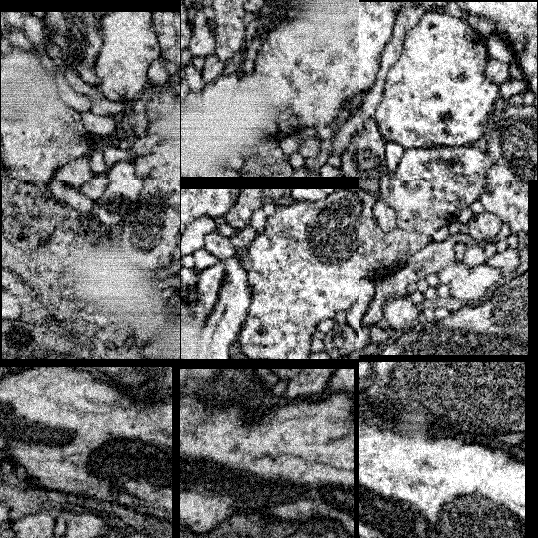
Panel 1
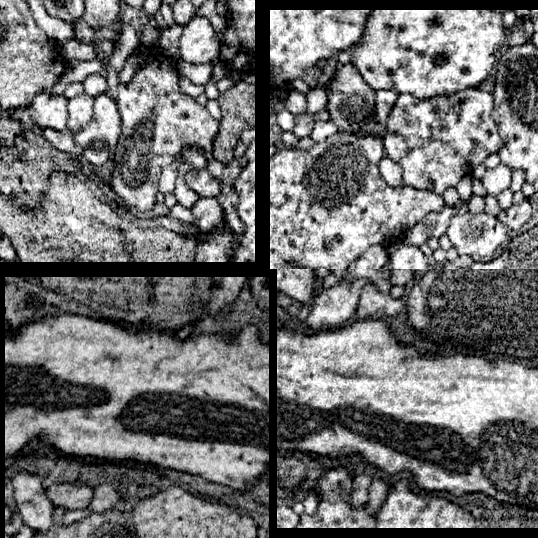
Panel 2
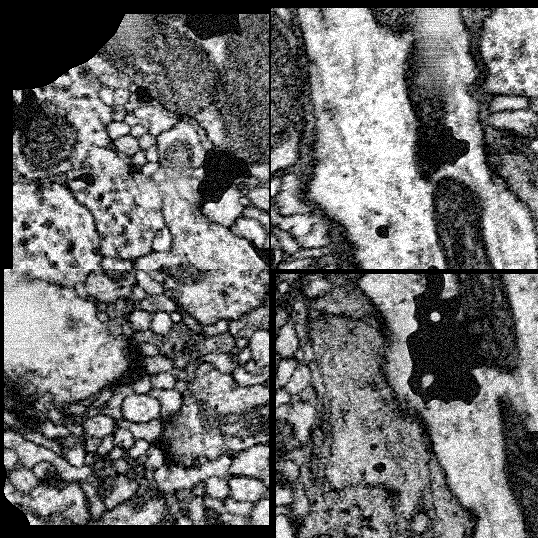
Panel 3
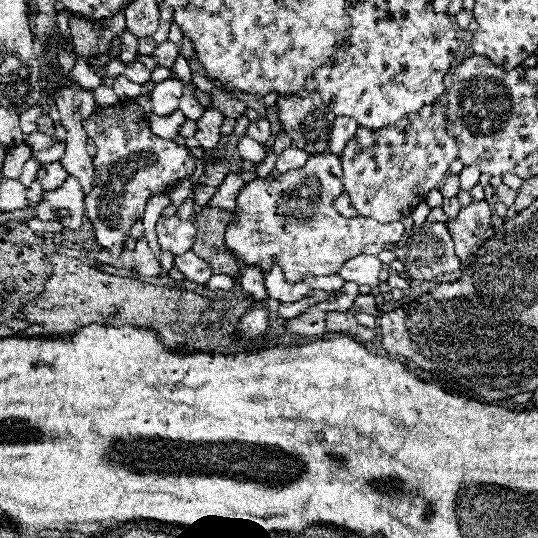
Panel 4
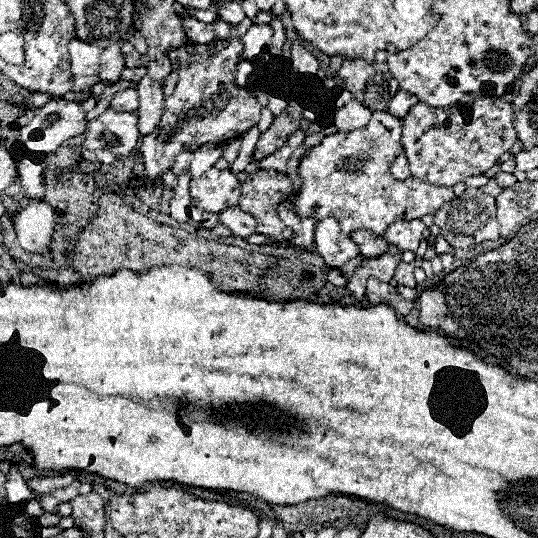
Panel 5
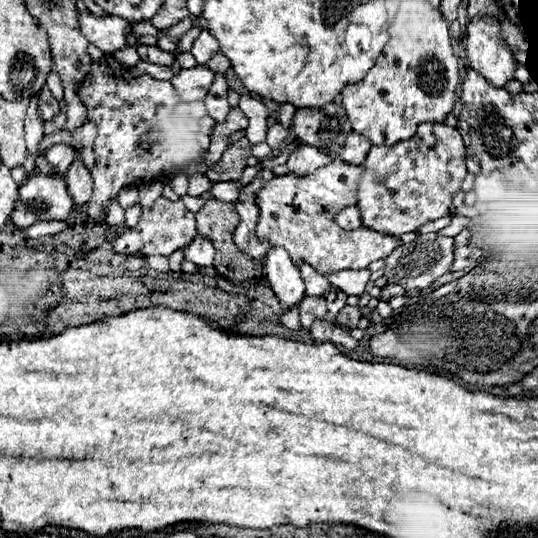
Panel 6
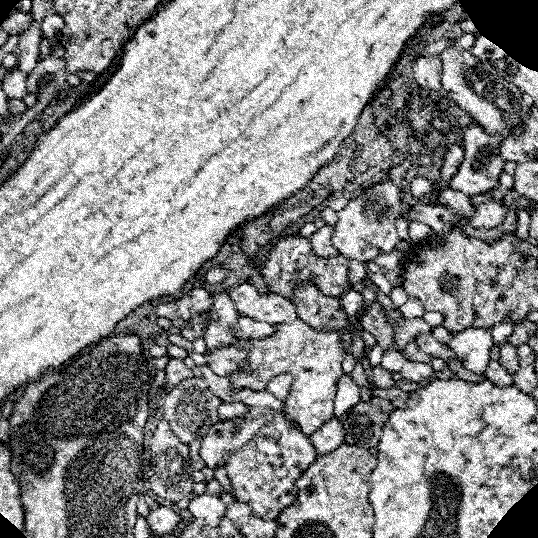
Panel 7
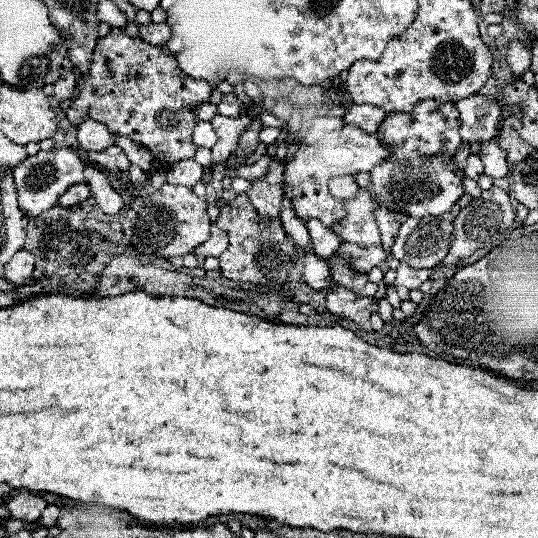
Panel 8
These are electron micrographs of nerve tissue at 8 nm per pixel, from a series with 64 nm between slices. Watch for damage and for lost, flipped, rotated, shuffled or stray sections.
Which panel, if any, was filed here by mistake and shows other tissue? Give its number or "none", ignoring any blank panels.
none

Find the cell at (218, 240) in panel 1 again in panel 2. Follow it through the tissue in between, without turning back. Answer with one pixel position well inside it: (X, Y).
(204, 185)

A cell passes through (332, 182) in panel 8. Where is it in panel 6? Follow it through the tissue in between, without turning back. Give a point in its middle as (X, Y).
(349, 219)

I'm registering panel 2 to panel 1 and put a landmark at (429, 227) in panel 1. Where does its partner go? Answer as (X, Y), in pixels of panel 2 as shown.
(440, 182)

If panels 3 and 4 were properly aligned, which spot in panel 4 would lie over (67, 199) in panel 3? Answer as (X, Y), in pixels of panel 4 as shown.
(419, 98)

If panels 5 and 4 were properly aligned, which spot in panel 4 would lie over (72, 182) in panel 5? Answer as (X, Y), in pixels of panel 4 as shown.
(33, 256)

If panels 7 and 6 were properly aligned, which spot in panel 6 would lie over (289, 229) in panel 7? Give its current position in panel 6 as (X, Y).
(217, 288)

